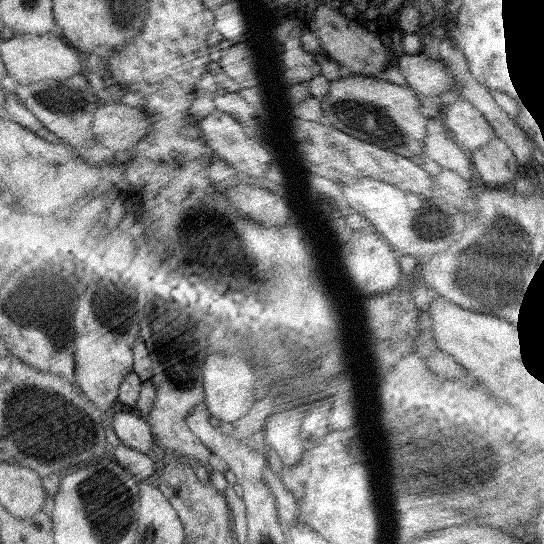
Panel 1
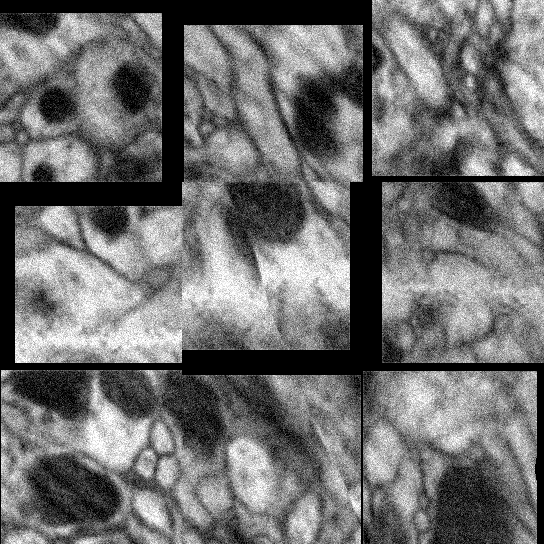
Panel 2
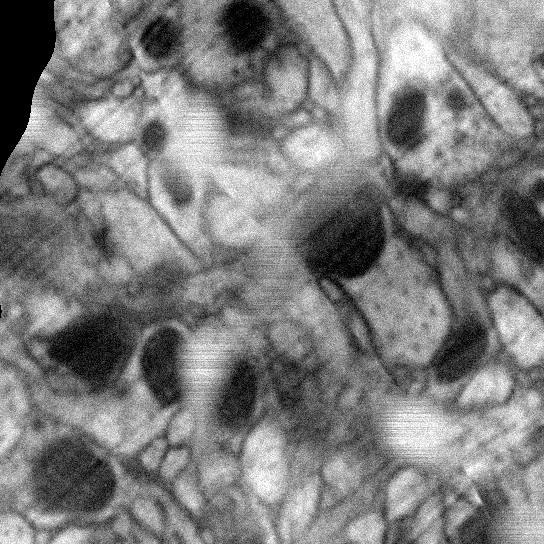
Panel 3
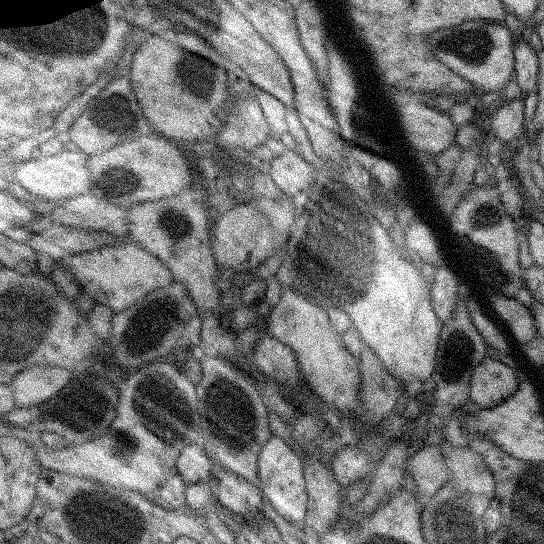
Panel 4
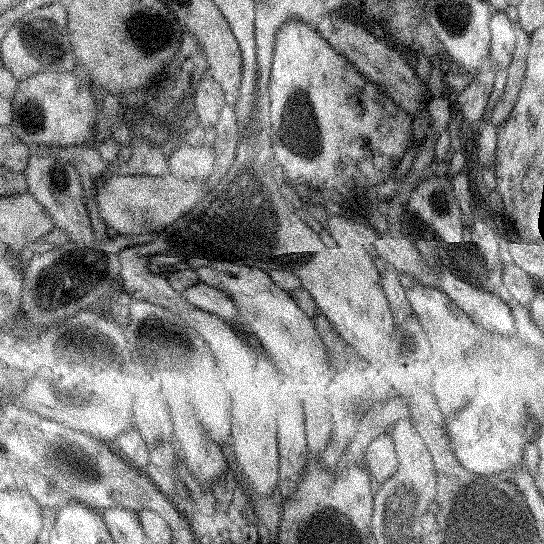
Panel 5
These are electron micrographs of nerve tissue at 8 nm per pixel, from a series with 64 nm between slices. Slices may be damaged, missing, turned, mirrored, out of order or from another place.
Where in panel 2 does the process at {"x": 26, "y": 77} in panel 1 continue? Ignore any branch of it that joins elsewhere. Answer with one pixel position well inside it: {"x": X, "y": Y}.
{"x": 68, "y": 163}

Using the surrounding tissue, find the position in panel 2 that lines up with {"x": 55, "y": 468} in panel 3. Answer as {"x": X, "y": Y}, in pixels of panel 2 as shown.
{"x": 58, "y": 483}

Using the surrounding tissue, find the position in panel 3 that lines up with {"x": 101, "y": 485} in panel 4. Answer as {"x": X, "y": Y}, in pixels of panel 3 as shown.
{"x": 85, "y": 442}

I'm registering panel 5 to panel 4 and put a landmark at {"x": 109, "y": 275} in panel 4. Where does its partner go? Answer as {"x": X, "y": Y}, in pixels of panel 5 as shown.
{"x": 0, "y": 221}

